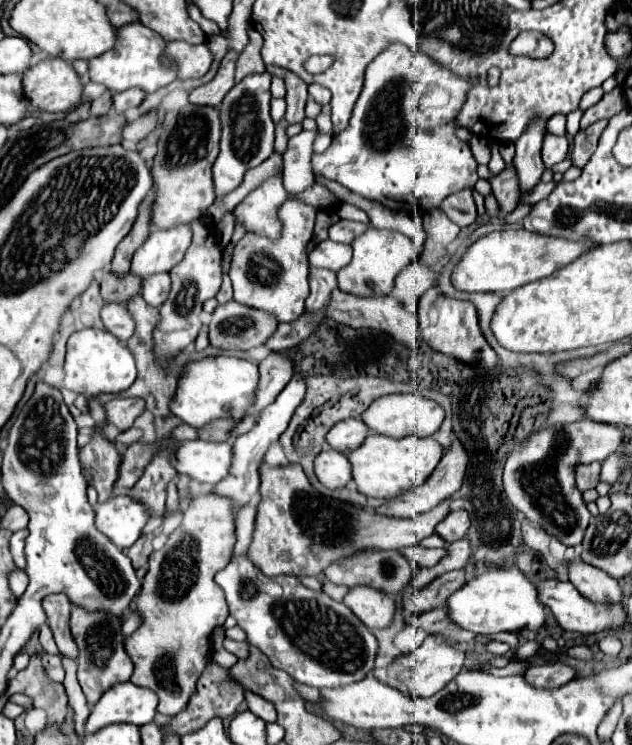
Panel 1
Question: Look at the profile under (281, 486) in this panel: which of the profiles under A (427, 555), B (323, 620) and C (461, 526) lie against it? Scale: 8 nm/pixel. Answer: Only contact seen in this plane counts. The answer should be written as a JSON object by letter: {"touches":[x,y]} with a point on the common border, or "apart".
{"A":{"touches":[409,546]},"B":{"touches":[259,568]},"C":{"touches":[442,519]}}

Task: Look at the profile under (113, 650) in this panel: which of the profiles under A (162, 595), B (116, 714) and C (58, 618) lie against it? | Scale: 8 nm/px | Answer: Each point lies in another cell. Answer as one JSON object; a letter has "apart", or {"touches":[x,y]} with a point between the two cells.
{"A":{"touches":[128,657]},"B":{"touches":[107,690]},"C":{"touches":[71,633]}}

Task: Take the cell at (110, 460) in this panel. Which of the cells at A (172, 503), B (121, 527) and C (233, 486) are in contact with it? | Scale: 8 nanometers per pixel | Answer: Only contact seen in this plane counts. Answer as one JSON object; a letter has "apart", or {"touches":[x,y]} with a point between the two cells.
{"A":"apart","B":{"touches":[106,500]},"C":"apart"}

